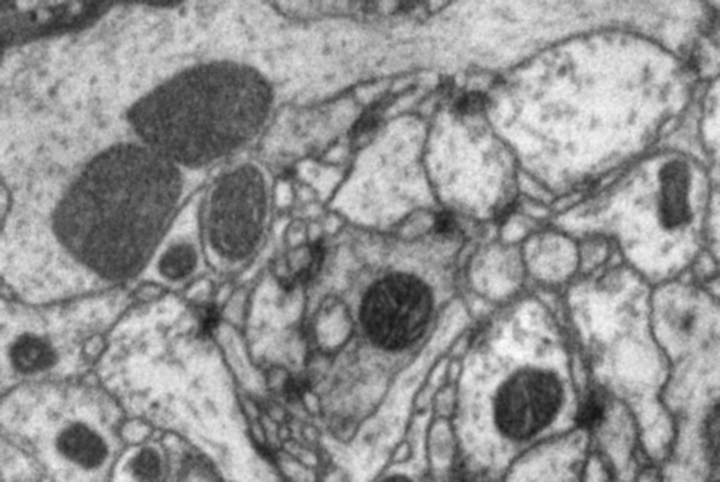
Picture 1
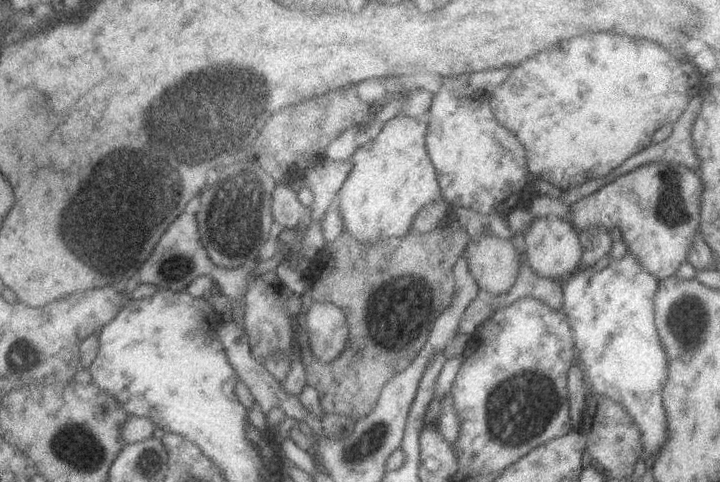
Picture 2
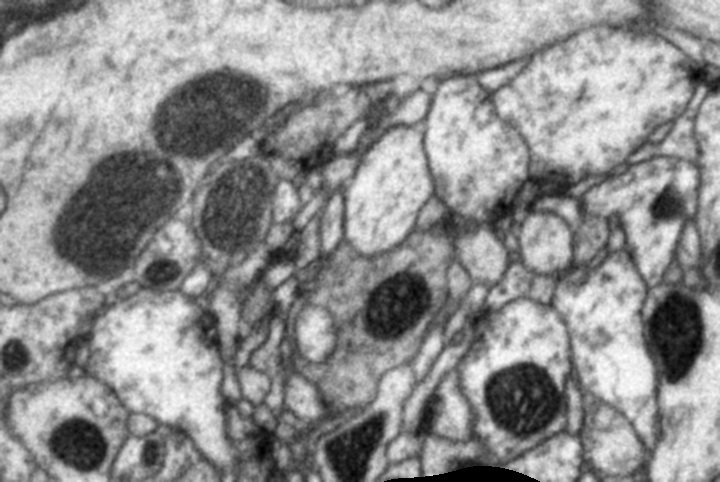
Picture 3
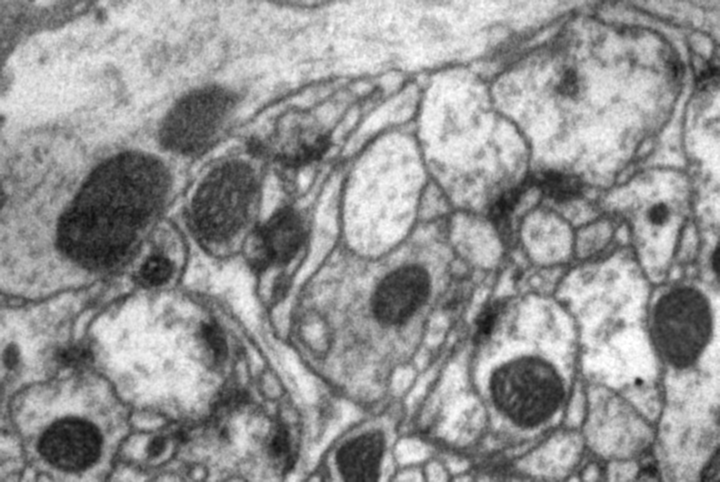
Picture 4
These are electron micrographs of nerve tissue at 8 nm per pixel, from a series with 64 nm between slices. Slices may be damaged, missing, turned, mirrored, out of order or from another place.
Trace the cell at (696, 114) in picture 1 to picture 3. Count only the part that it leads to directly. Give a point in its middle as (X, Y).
(679, 143)

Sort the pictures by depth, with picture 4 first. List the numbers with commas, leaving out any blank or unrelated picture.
4, 3, 2, 1

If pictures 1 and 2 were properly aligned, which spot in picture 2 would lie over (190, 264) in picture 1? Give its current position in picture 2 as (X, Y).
(192, 267)

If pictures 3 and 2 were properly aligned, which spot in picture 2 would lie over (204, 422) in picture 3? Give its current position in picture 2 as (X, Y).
(213, 422)

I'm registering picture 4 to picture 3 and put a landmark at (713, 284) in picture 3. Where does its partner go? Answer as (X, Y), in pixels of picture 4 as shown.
(719, 283)

